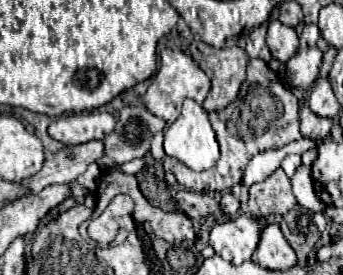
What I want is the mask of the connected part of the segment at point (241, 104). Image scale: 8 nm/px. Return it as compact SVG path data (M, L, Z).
M249 60L247 66L247 80L243 82L239 96L223 110L223 112L209 112L211 126L217 134L217 142L221 146L221 158L211 170L195 172L181 164L175 158L165 158L163 166L165 170L171 170L179 182L181 188L193 190L193 192L227 192L233 184L241 182L243 170L247 162L265 148L281 148L297 138L301 138L299 132L299 102L287 90L279 76L267 66L263 60Z

